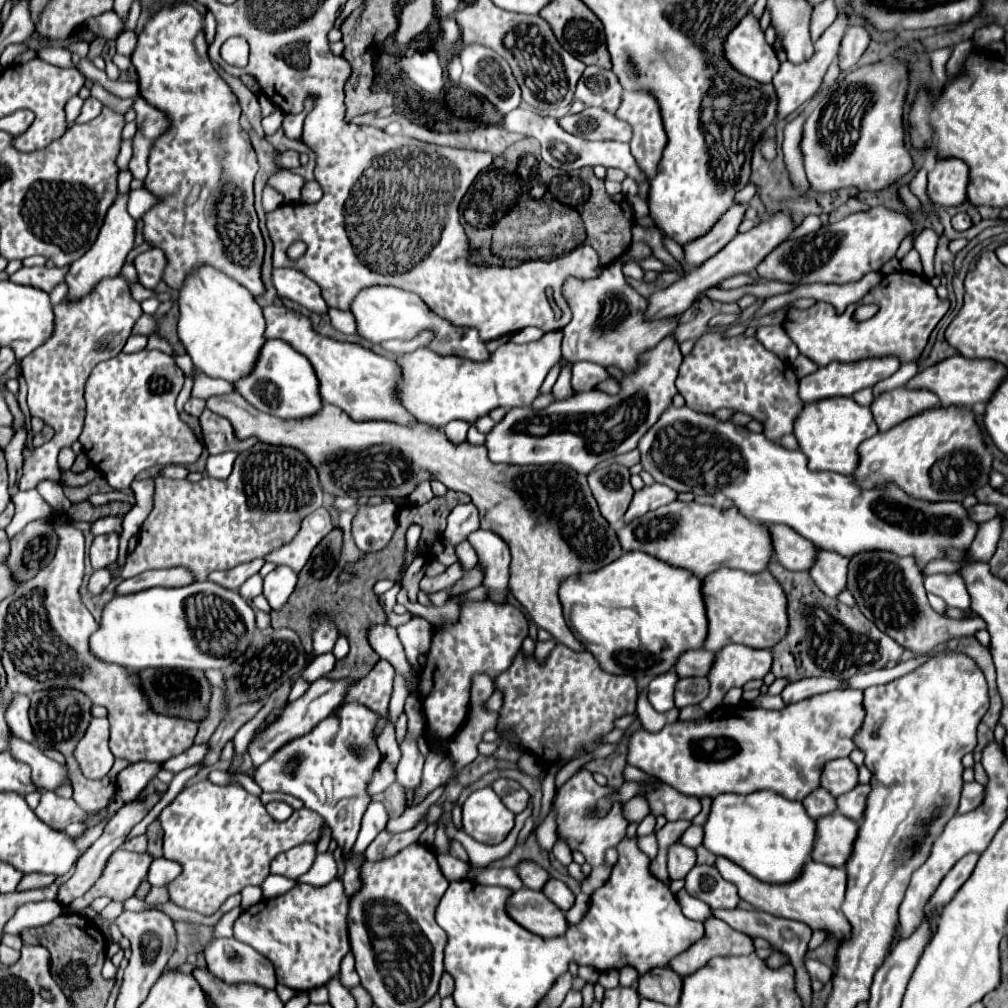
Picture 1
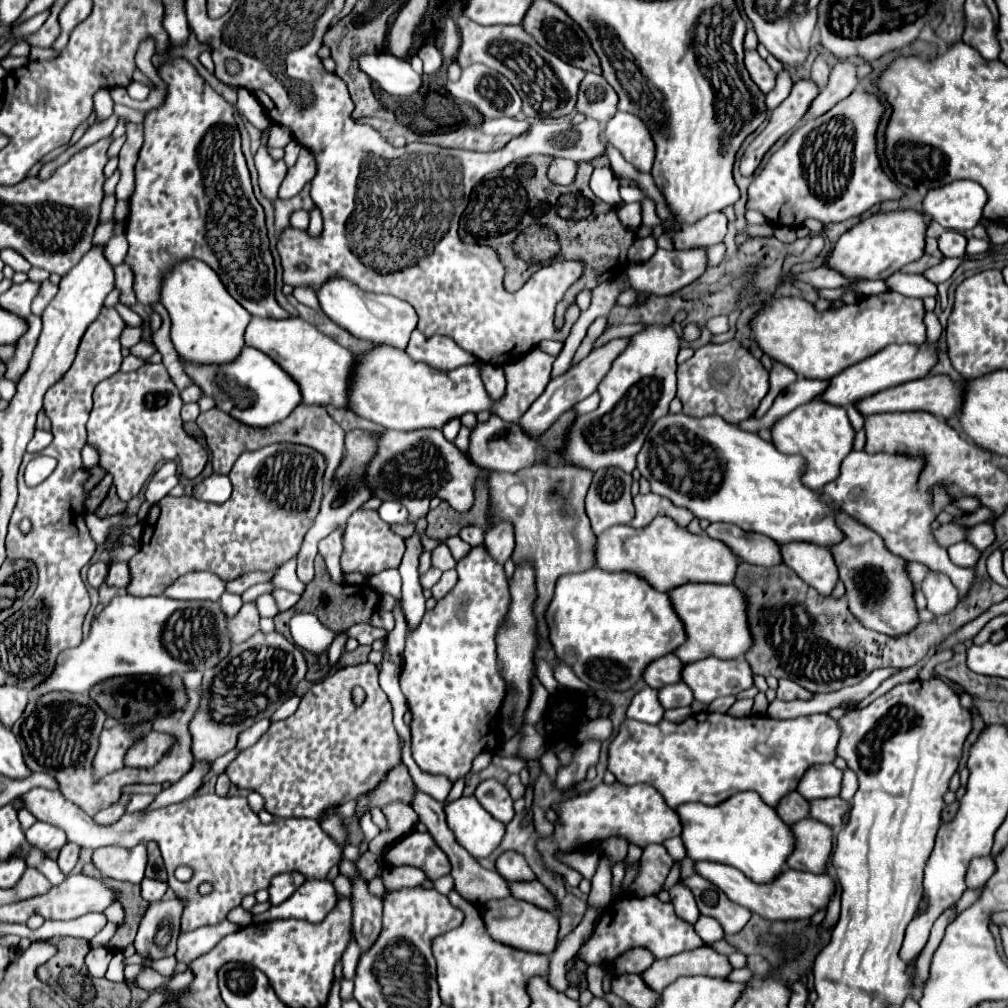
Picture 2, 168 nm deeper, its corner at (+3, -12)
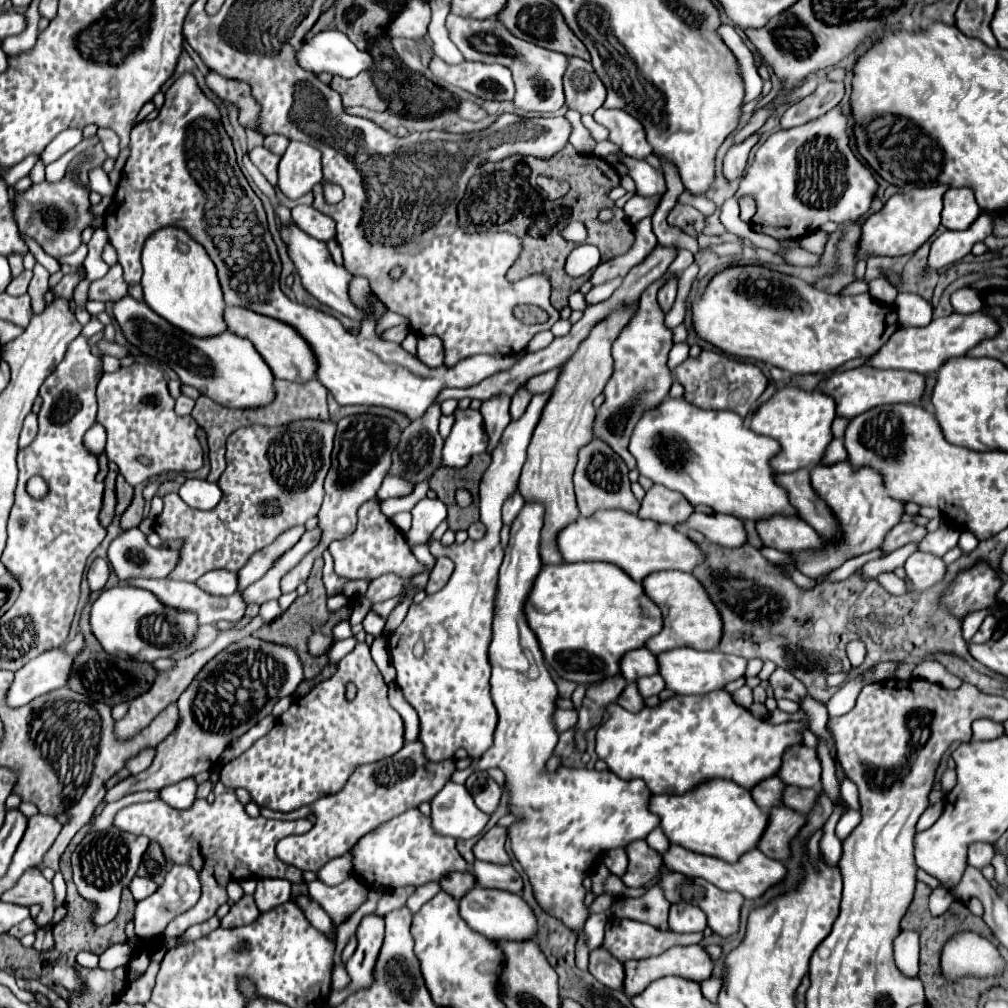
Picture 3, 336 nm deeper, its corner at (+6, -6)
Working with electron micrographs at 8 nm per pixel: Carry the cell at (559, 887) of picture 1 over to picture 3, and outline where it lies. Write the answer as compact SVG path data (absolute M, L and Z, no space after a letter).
M476 860L472 866L472 874L474 874L476 886L508 890L508 892L516 892L516 894L522 892L522 878L516 874L516 870L512 866L500 866L500 864Z

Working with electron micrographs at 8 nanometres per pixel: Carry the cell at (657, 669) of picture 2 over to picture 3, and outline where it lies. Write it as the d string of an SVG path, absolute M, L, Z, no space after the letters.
M646 648L630 650L620 660L620 674L628 682L634 682L634 678L642 678L646 674L656 674L656 672L658 672L656 656L650 650L646 650Z

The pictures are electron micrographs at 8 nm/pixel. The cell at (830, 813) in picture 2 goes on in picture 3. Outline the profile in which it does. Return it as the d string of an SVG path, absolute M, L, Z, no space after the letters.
M784 786L784 792L782 792L782 804L802 814L806 814L816 804L816 798L818 798L818 790L814 788Z

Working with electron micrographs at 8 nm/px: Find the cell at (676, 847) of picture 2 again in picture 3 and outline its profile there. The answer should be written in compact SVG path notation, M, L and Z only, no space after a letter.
M654 828L650 834L648 834L648 838L646 838L646 842L648 842L648 846L650 848L654 848L656 852L666 852L668 850L668 846L670 846L670 842L668 842L668 838L664 836L664 832L662 832L662 828Z

